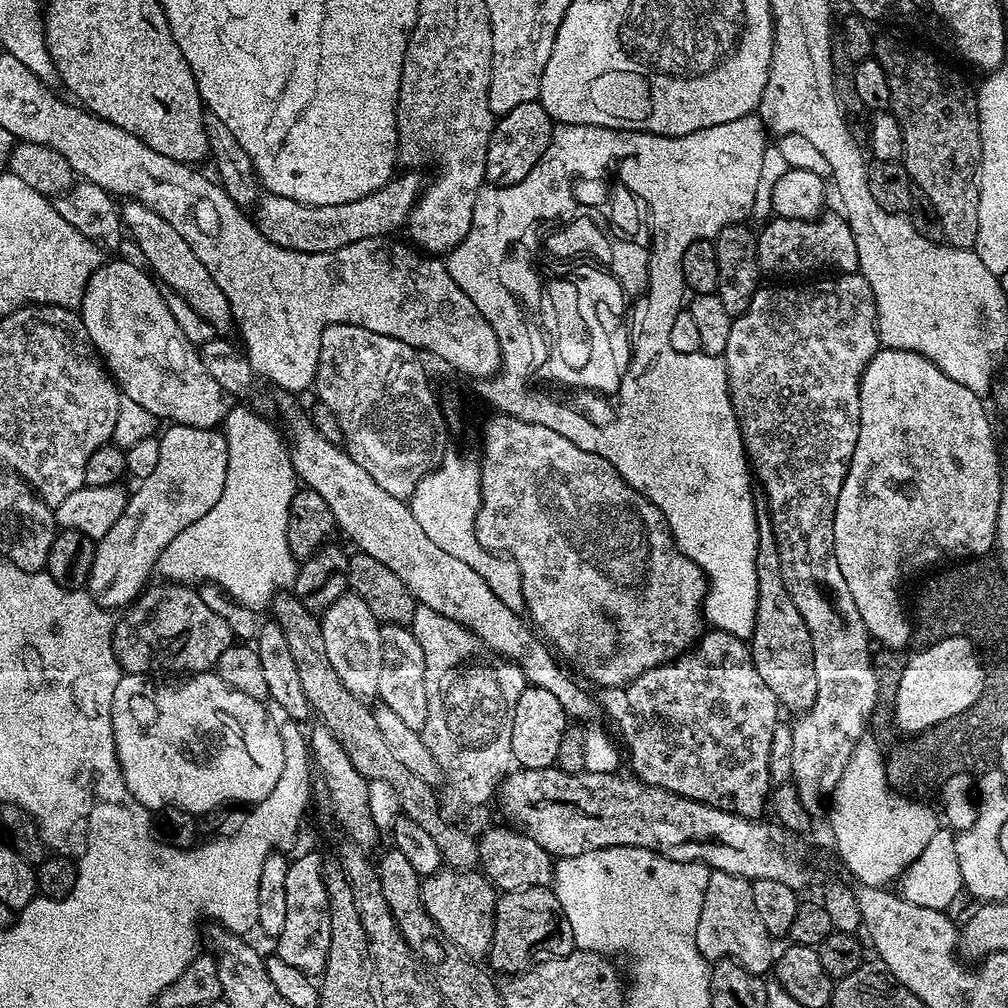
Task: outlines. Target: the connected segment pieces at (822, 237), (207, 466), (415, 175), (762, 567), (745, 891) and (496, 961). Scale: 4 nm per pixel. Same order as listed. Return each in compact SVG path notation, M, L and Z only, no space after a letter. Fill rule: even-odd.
M828 210L812 220L772 218L761 228L764 229L759 229L756 249L760 267L765 273L804 278L807 272L820 272L823 268L837 268L837 273L852 274L860 267L858 246L854 246L854 234L843 215L836 213L835 216Z
M173 423L165 428L158 436L158 467L150 473L150 478L135 485L136 493L133 491L129 495L126 510L122 510L122 518L110 526L110 530L96 545L94 566L90 570L86 591L93 600L109 610L131 605L145 591L146 585L153 579L151 576L156 572L156 563L162 550L166 550L166 546L170 546L170 542L174 542L174 538L178 538L178 534L182 534L190 522L198 522L202 514L214 510L214 502L218 502L224 493L228 450L223 431Z
M404 170L393 175L385 188L374 194L366 194L354 202L342 202L334 206L303 204L294 198L282 198L278 194L265 191L254 208L254 219L258 230L270 242L295 252L333 252L342 250L362 238L391 237L403 229L408 215L416 207L422 191L421 173Z
M760 498L756 501L756 521L758 522L758 554L756 555L756 573L758 574L758 594L756 595L756 625L752 628L750 647L754 670L758 670L762 682L774 690L774 698L781 709L789 708L795 714L803 714L814 706L814 698L818 698L818 673L814 670L814 650L810 630L798 610L794 606L794 598L786 590L786 582L782 578L782 558L778 558L778 542L772 529L772 519L768 513L768 501Z
M713 871L708 878L706 898L702 902L702 914L698 918L698 950L705 960L736 960L743 968L756 976L764 976L773 967L773 937L770 936L754 906L754 890L751 880L743 880L734 874Z
M523 888L505 892L497 899L494 938L486 957L503 974L524 972L537 962L568 956L576 948L570 922L558 902L555 891L547 888Z

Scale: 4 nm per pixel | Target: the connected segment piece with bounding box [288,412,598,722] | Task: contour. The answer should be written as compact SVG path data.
M300 412L294 413L288 420L288 428L292 431L292 440L290 436L292 465L299 483L305 488L312 488L318 494L322 494L326 506L330 506L330 514L334 514L337 529L341 533L344 531L356 543L355 547L359 551L370 554L370 558L378 558L378 562L382 562L382 566L394 570L394 574L398 574L398 578L402 578L402 582L406 582L406 586L412 592L412 597L423 607L466 626L489 650L497 652L505 660L510 660L513 664L518 665L525 681L531 687L550 690L550 694L554 694L554 698L558 698L562 710L573 721L592 720L595 718L596 712L598 716L597 697L591 696L586 689L579 688L570 677L560 672L555 660L548 654L550 650L545 641L533 631L529 621L523 615L508 609L506 604L494 594L494 591L490 590L490 586L476 571L474 563L462 562L461 559L454 558L449 552L437 547L432 539L429 539L429 535L422 530L422 527L418 526L411 507L394 494L386 494L386 490L382 490L382 486L378 486L378 482L374 482L374 478L370 478L370 474L366 474L366 470L362 470L362 466L358 466L358 462L354 462L354 458L350 458L341 445L322 438L322 434L312 425L305 413L304 416Z

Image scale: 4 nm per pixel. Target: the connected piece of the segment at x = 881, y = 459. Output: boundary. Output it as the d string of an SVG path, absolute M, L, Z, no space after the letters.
M881 347L871 362L860 375L860 421L858 422L858 442L854 446L854 458L850 458L850 466L846 478L842 482L842 494L838 494L838 506L834 510L834 554L838 558L838 570L842 570L842 578L846 578L846 586L850 590L850 598L854 598L854 606L858 606L858 615L872 638L878 636L900 636L908 632L908 624L904 624L906 612L900 612L900 580L912 572L912 568L920 568L920 564L931 566L938 558L984 558L993 551L996 542L996 523L998 522L998 506L1000 505L1000 485L998 471L1000 456L996 453L996 436L992 433L992 420L984 409L979 395L966 390L954 378L946 378L934 362L930 362L922 354L914 354L910 350Z

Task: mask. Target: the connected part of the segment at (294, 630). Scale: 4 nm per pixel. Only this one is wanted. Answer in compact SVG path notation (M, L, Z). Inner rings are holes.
M282 594L276 597L270 605L270 610L273 610L273 619L282 626L286 642L289 643L290 654L293 655L298 678L301 679L302 690L305 691L309 709L315 715L316 713L320 715L319 723L323 727L328 728L330 734L334 734L334 738L338 738L342 750L346 750L346 754L350 754L350 762L354 762L354 768L358 770L358 774L362 774L367 781L377 780L378 782L388 783L394 790L394 794L398 794L401 813L410 817L414 822L418 822L418 826L424 827L430 834L430 838L434 838L434 843L438 845L438 850L442 854L444 864L447 867L456 868L459 872L475 869L480 862L480 845L477 837L475 835L471 836L466 829L459 828L456 824L451 824L440 813L440 800L436 797L437 789L431 784L422 782L422 778L418 778L418 774L410 774L410 770L406 770L406 766L402 766L402 762L398 762L398 757L391 752L390 745L383 740L382 730L378 730L375 711L365 701L359 700L356 696L350 694L346 686L342 686L341 679L338 678L338 674L334 671L334 666L330 663L330 658L327 657L326 642L323 641L317 615L306 610L306 606L294 594Z

